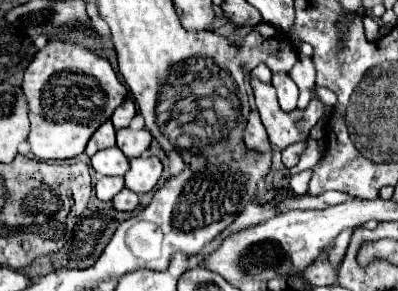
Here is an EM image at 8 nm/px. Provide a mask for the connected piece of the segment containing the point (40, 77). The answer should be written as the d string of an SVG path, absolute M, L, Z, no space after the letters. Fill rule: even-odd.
M50 38L48 44L36 54L36 58L30 62L30 66L24 70L24 84L22 84L24 96L28 98L28 118L32 124L28 144L32 154L38 160L48 158L74 158L84 152L90 136L96 132L98 126L102 126L124 100L128 90L124 84L120 84L118 76L112 70L112 64L108 58L88 50L84 44L62 40L62 38Z

